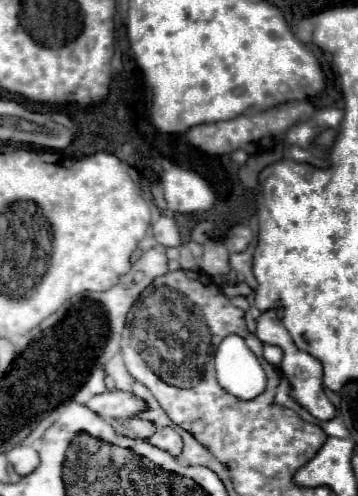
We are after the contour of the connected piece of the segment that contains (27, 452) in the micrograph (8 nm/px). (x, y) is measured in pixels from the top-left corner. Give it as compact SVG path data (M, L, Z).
M16 445L14 449L10 449L6 453L6 457L8 457L8 461L12 463L12 467L16 469L16 473L20 477L30 475L40 465L38 453L32 447L26 447L26 445Z

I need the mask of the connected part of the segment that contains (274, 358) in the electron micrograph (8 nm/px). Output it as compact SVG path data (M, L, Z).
M264 344L264 359L272 365L279 367L283 358L283 351L278 346Z

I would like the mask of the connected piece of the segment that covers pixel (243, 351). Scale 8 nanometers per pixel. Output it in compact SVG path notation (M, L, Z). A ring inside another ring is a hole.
M228 335L216 351L218 383L240 399L254 399L266 387L260 361L238 335Z

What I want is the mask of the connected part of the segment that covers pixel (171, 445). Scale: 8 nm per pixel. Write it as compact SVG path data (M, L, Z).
M162 427L162 429L158 429L158 431L148 439L148 443L152 443L152 445L156 445L156 447L168 451L168 453L172 453L174 457L178 457L180 451L184 449L184 441L180 439L178 431L172 429L172 427Z

